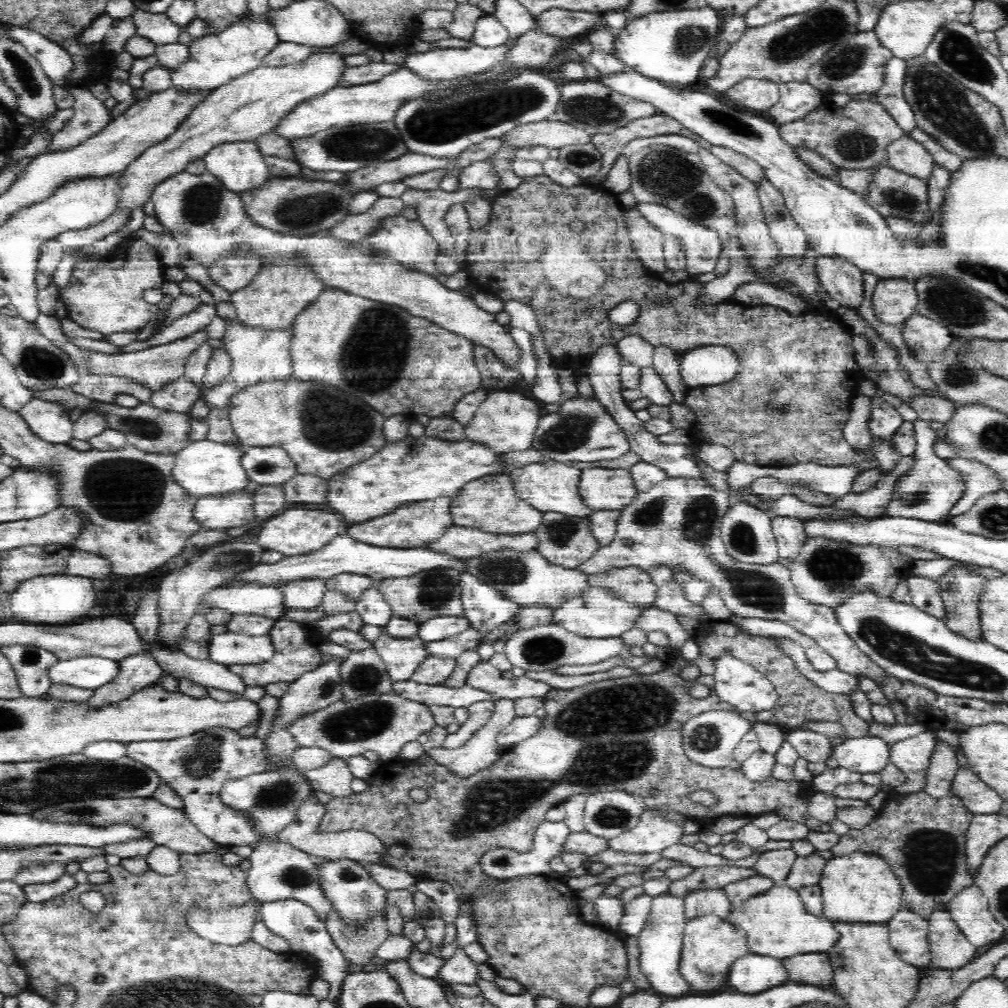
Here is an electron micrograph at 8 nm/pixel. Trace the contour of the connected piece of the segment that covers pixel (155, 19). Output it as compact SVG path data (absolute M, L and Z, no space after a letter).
M136 9L131 16L138 36L149 38L159 44L172 44L177 42L182 32L179 26L170 22L167 13L152 14Z

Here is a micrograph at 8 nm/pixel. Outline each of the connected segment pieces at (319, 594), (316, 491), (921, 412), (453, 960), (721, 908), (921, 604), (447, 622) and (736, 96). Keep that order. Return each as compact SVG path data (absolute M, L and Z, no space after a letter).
M303 581L288 587L280 587L279 590L282 593L286 608L311 609L320 607L327 588L324 581Z
M297 472L290 480L282 484L282 490L288 502L298 504L324 504L327 482L313 474Z
M922 395L909 398L905 402L917 412L920 420L936 421L946 424L956 414L955 402L946 399L944 396L934 397L932 395Z
M458 948L455 955L445 961L438 974L433 978L438 982L444 980L449 983L476 985L476 982L480 980L476 966L477 963L472 961L462 948Z
M722 889L699 890L683 897L686 905L687 920L694 917L714 913L718 917L727 918L732 912L735 901L728 902Z
M913 575L908 582L908 592L912 604L930 616L946 620L945 606L936 580Z
M437 616L423 621L417 635L426 643L444 640L471 627L466 616Z
M766 79L741 80L725 93L730 100L750 110L768 110L779 102L778 84Z

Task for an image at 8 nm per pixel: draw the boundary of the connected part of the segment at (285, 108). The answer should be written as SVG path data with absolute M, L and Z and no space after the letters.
M313 52L306 60L288 65L264 65L252 69L228 84L212 90L207 100L192 110L187 120L180 123L174 134L162 143L147 148L138 159L124 170L120 188L120 206L134 210L143 207L151 198L152 190L166 177L186 170L192 160L204 159L213 145L225 141L254 141L261 134L271 132L300 102L320 96L339 85L344 64L340 53Z

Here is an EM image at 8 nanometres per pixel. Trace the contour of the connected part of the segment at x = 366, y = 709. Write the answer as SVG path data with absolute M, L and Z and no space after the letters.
M394 690L387 693L364 694L364 696L357 696L355 699L347 701L338 701L331 704L330 707L311 712L308 716L300 718L296 724L292 724L288 731L299 741L300 747L316 745L338 758L358 756L368 752L368 750L373 750L378 754L380 761L386 763L400 758L399 755L404 744L417 740L418 736L436 726L436 718L432 716L428 707L428 705L410 700Z

